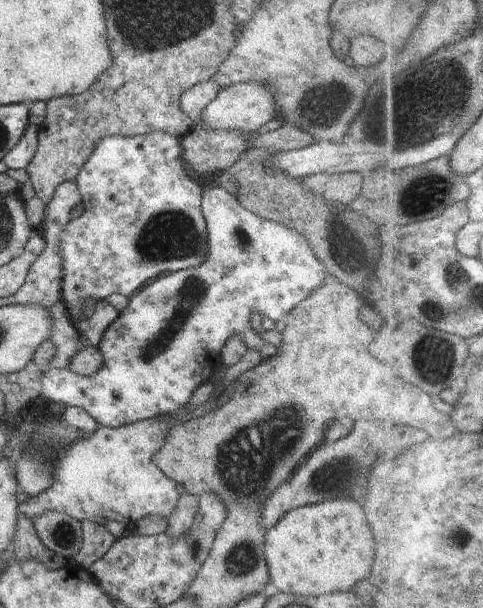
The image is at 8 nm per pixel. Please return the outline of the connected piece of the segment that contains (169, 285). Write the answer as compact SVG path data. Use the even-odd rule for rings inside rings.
M221 186L209 187L202 191L201 211L206 219L206 230L208 231L208 252L206 258L200 266L196 268L189 268L179 270L175 273L161 274L159 277L149 281L149 285L143 286L139 293L135 293L131 297L127 307L120 311L119 315L103 332L102 337L98 343L101 355L103 356L103 364L101 369L90 377L84 376L69 368L51 368L48 372L42 374L40 379L40 387L42 389L41 395L45 399L57 401L57 403L65 403L67 406L84 409L95 421L99 422L101 426L108 428L120 428L124 425L134 424L143 420L165 416L166 414L173 414L183 406L188 404L188 401L193 397L194 391L203 382L209 382L209 378L223 365L220 358L221 347L227 338L235 334L242 337L243 343L247 345L247 349L257 349L260 357L265 360L271 359L271 353L267 349L271 349L271 345L266 343L255 343L255 330L252 328L251 313L259 313L264 318L269 318L276 322L284 319L284 317L298 304L301 303L313 290L319 286L325 285L327 279L326 267L318 260L313 250L309 247L307 240L295 230L286 228L284 225L277 222L263 219L249 211L242 205L238 197L229 194L225 188Z

